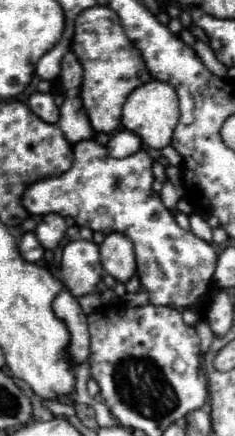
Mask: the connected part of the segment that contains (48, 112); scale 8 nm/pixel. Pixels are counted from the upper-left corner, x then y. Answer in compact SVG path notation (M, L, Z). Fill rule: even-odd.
M33 93L29 97L29 107L35 115L39 115L47 123L57 123L59 119L59 109L55 105L55 99L51 93Z

